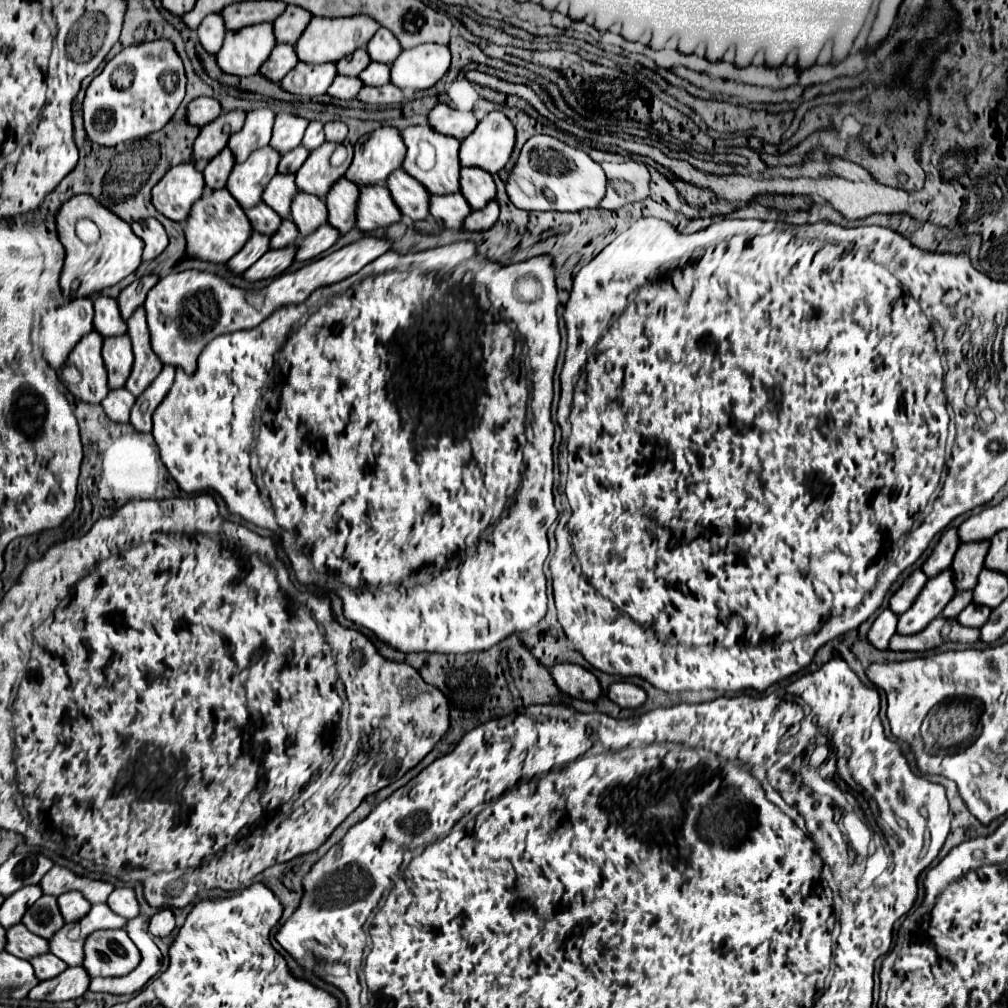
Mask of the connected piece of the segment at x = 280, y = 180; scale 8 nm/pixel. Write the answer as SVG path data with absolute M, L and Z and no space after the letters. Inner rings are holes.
M276 174L262 194L262 200L270 208L274 208L282 218L290 216L290 202L292 196L298 192L294 178L294 174Z

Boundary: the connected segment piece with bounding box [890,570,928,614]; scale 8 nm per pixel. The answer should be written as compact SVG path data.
M914 570L912 576L908 576L904 580L904 584L900 586L900 590L890 598L892 612L896 612L896 614L906 612L916 602L918 594L922 592L922 588L924 588L926 582L928 582L928 576L922 570Z

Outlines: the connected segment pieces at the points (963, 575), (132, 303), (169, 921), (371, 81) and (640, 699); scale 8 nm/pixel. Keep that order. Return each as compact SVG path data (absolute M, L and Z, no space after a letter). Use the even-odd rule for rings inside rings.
M968 542L968 544L960 544L954 562L952 562L952 570L954 570L954 584L956 590L972 590L972 586L976 586L976 578L980 574L980 570L984 568L984 558L988 554L988 542Z
M148 274L144 278L136 278L130 286L126 286L120 296L118 296L118 306L122 312L122 318L128 320L132 316L132 312L146 300L148 290L160 280L158 274Z
M160 908L152 918L150 918L150 932L154 936L168 936L176 928L176 918L170 908Z
M372 62L364 72L360 72L360 80L366 86L384 86L390 82L390 64L384 62Z
M614 682L608 690L608 698L622 708L640 708L646 702L646 692L632 682Z

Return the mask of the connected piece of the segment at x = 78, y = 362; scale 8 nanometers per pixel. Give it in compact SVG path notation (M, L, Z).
M92 330L74 346L74 350L68 356L68 362L72 362L82 374L82 380L78 384L70 384L68 390L78 400L88 404L100 404L108 394L108 378L100 350L102 336L96 330Z

